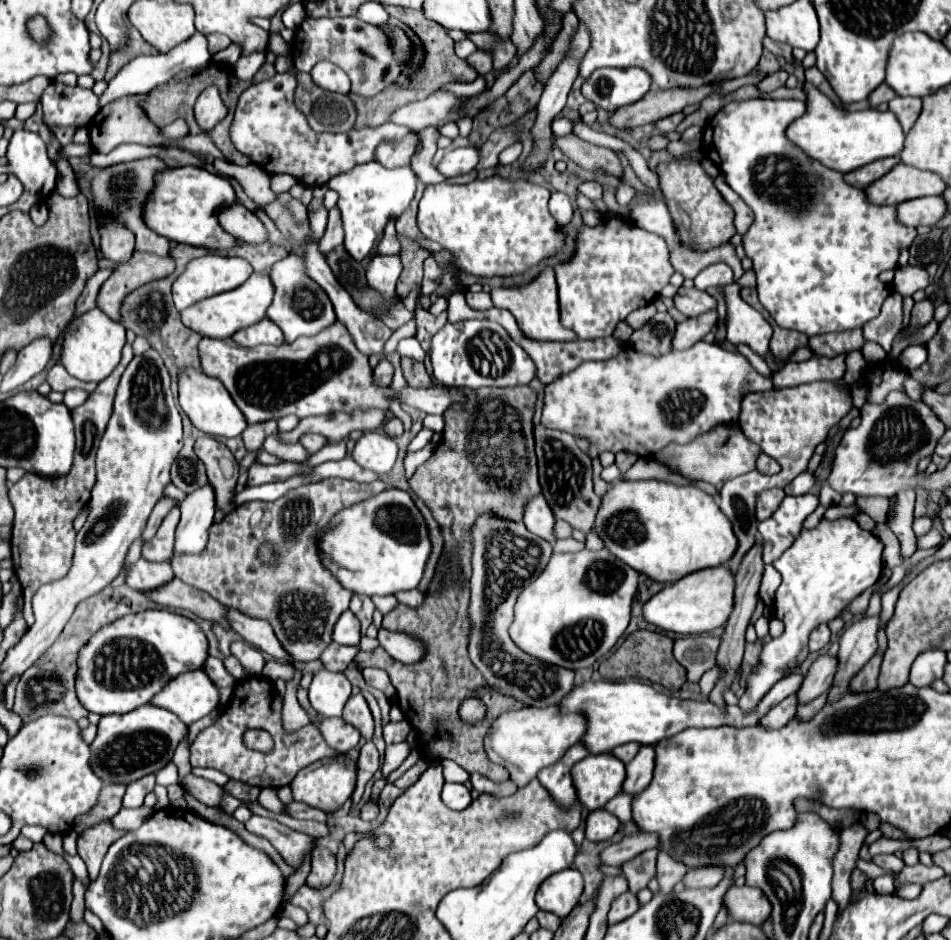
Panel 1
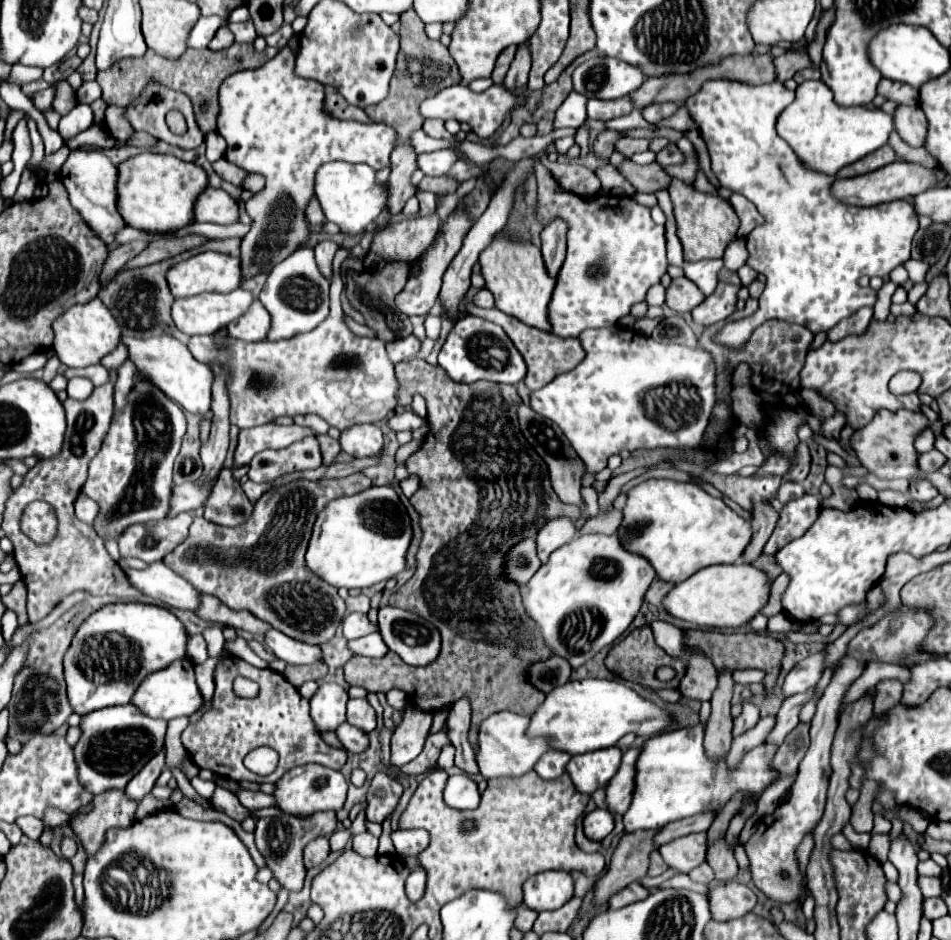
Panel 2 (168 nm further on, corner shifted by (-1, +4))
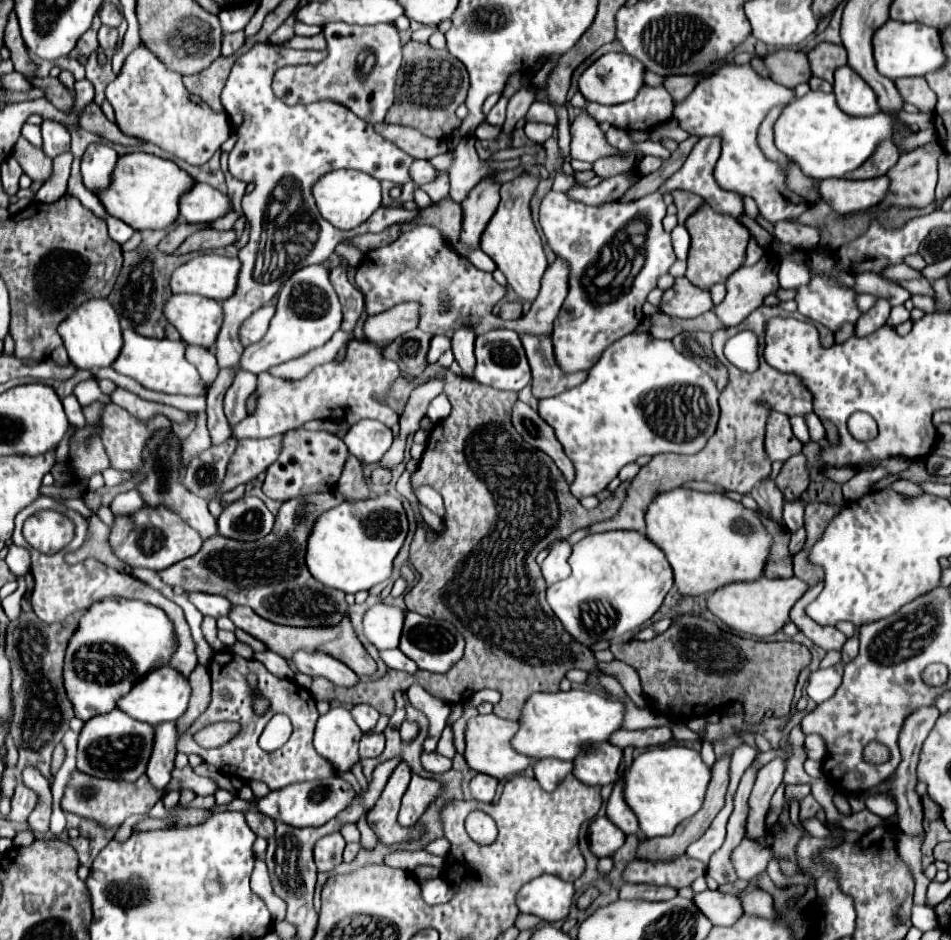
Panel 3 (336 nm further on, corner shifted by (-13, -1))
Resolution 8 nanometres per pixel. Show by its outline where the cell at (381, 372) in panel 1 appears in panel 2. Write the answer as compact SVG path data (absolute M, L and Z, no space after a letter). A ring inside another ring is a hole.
M413 334L403 338L403 340L395 340L395 342L387 344L387 354L389 354L393 364L397 364L401 360L415 358L419 350L421 350L421 340L417 336L413 336Z

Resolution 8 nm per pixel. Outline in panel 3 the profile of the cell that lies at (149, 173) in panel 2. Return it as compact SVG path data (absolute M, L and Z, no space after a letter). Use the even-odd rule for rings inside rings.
M131 153L119 157L115 177L111 177L111 189L107 189L107 193L103 193L99 199L111 215L119 217L137 231L167 229L179 219L181 195L191 191L195 183L197 181L187 171L179 169L173 161L147 153Z

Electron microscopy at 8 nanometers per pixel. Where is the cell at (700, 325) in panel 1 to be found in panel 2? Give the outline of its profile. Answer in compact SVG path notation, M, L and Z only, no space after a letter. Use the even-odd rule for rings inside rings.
M719 280L719 286L711 296L707 296L691 314L693 320L701 326L711 326L715 322L721 322L729 318L735 312L737 304L737 292L741 286L735 286L731 282Z

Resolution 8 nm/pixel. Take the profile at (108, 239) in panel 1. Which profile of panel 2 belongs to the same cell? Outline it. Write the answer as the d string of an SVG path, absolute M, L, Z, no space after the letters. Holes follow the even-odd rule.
M71 150L71 156L61 168L61 182L69 192L69 202L79 210L83 220L101 234L107 244L113 244L113 234L125 226L117 212L117 168L101 150Z

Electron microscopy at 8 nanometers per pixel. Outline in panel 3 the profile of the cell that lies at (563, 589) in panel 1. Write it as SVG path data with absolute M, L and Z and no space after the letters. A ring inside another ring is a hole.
M607 531L607 533L591 533L579 543L573 545L573 553L569 557L571 575L555 585L547 587L547 603L551 605L557 619L563 623L565 631L581 645L593 647L603 639L613 639L623 633L629 633L649 621L657 609L661 607L667 591L673 585L673 571L667 563L663 551L653 545L639 531Z

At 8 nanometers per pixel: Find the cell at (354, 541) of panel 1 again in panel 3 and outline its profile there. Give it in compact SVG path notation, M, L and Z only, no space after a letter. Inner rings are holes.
M391 493L361 501L345 501L337 509L329 509L319 517L307 543L307 567L311 575L343 593L369 591L393 573L393 559L401 551L409 533L409 521L403 501Z

